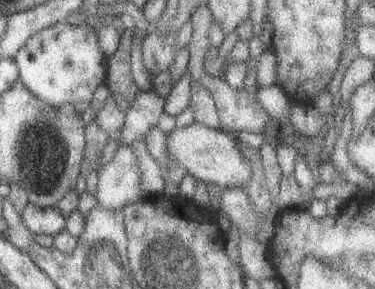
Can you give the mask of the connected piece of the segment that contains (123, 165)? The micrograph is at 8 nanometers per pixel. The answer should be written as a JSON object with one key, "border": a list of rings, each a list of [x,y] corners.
{"border":[[[117,145],[96,177],[93,193],[101,209],[120,209],[141,197],[139,169],[129,145]]]}

